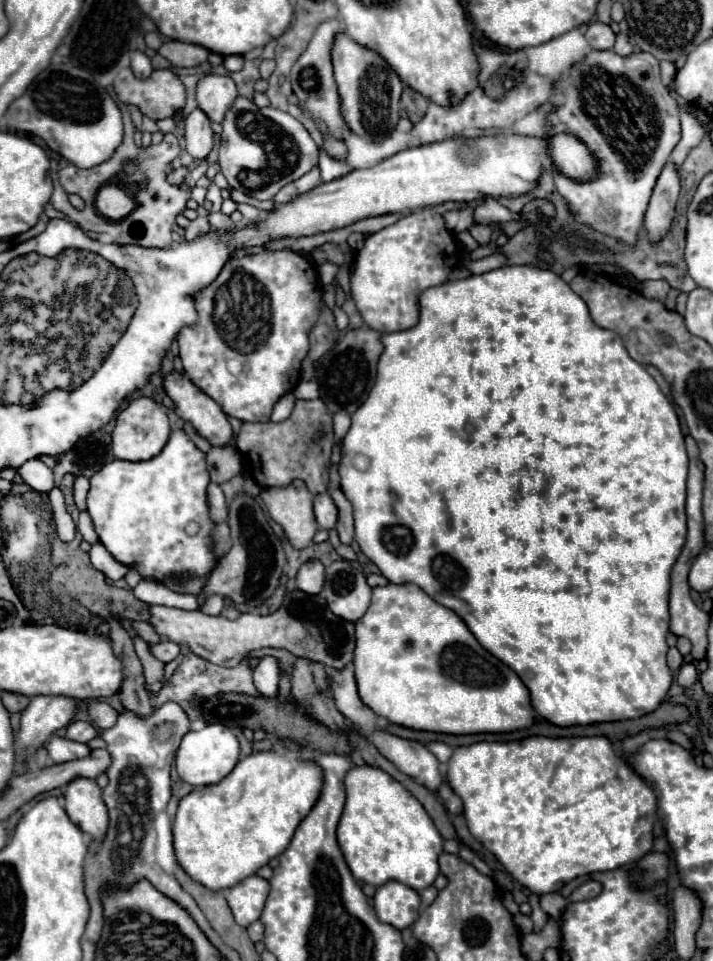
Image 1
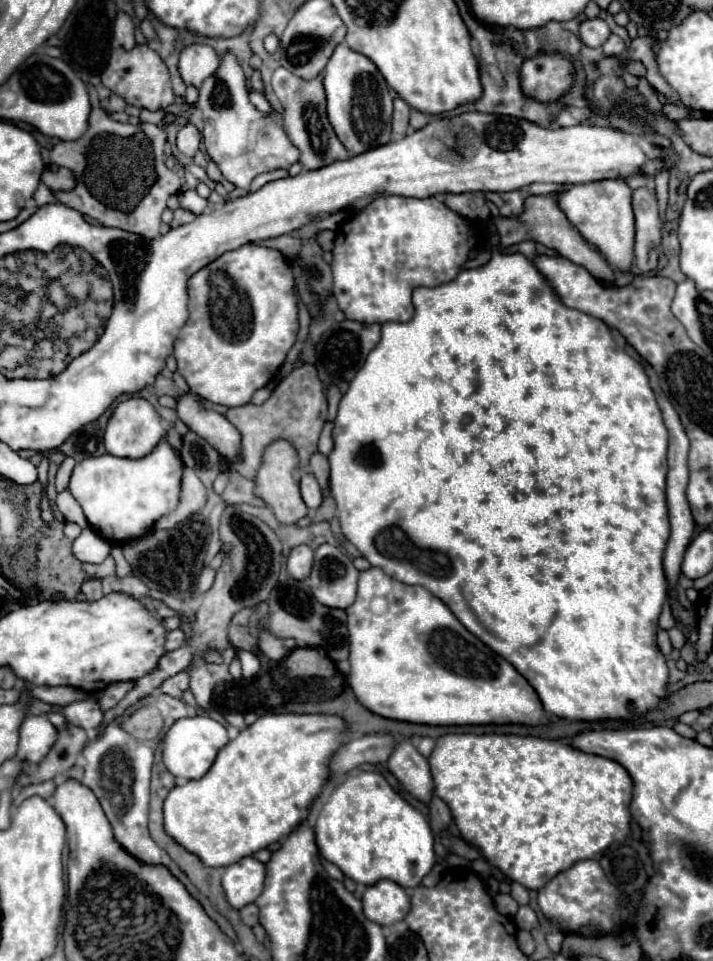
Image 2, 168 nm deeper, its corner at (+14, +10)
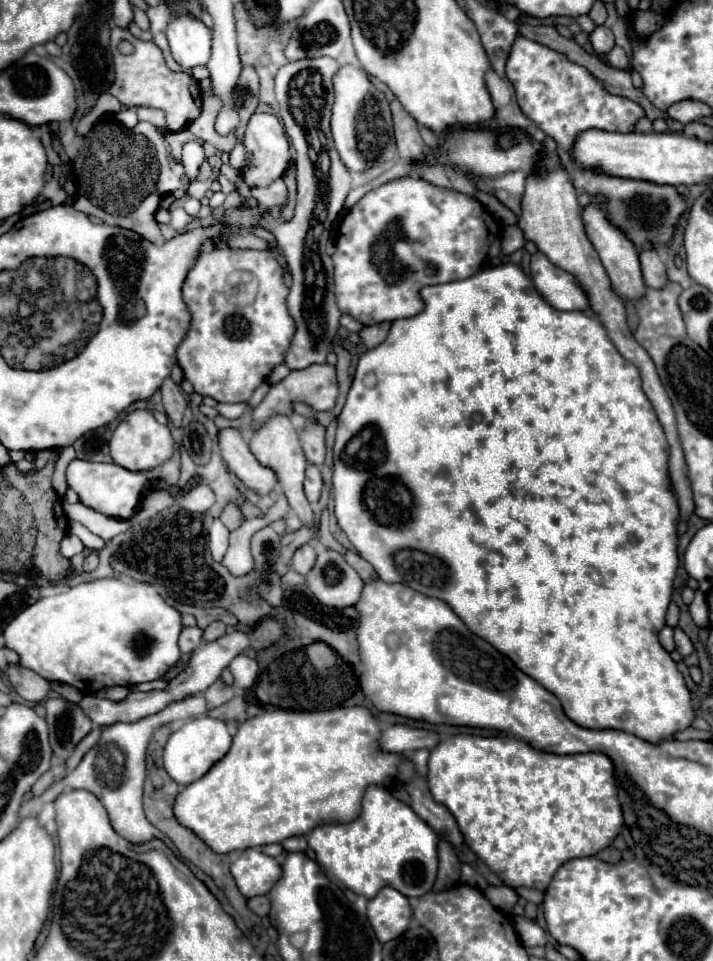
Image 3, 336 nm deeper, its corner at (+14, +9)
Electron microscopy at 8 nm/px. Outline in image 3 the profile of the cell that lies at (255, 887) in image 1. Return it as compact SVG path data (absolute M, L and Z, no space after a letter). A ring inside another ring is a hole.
M249 848L235 856L231 862L231 876L245 898L267 894L269 888L279 880L281 866L275 858Z

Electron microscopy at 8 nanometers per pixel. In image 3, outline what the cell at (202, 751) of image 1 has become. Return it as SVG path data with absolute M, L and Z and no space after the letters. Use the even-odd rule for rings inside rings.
M197 716L177 728L163 750L163 764L167 774L181 786L187 786L199 780L217 760L221 760L231 748L231 734L227 732L227 724L209 716Z

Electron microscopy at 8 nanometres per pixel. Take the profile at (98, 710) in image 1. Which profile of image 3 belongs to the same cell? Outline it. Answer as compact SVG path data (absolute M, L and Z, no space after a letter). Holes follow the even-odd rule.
M19 664L17 666L9 666L7 668L7 676L9 676L13 688L17 690L17 694L23 696L25 700L41 702L51 692L51 682L49 680L37 676L35 672L29 672L27 668L21 668Z

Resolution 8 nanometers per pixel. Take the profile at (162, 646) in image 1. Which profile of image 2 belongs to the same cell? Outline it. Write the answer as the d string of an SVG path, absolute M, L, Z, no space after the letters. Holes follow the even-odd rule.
M177 629L177 631L169 631L165 649L167 649L167 651L175 651L175 649L179 649L183 643L185 643L185 633L183 633L181 629Z

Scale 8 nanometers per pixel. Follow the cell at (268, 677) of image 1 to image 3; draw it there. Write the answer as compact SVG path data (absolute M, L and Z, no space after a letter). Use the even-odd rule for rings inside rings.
M239 654L233 658L233 662L229 664L229 670L235 678L235 688L239 690L249 690L255 680L257 680L257 662L245 654Z

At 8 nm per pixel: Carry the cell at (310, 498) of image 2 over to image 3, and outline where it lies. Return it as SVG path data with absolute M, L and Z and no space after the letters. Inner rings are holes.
M309 464L307 472L305 472L305 496L311 504L319 502L321 496L321 488L323 488L323 480L321 480L321 472L317 466Z

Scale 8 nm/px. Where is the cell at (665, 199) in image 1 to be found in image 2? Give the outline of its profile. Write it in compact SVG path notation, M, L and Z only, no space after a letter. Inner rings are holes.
M647 189L633 191L635 211L635 263L643 273L657 269L659 245L661 245L661 221L655 195Z

